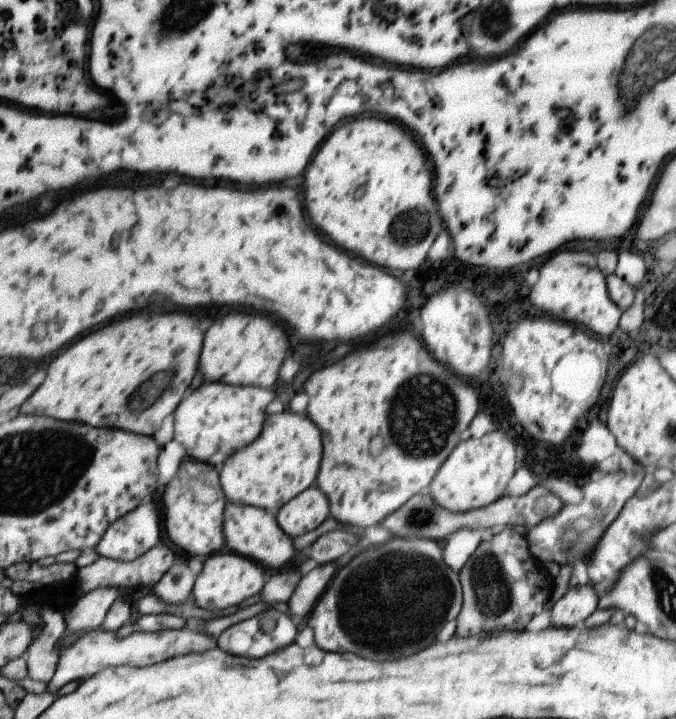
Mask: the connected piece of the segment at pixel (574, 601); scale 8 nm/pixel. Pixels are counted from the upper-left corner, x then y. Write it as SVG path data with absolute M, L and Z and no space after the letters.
M591 585L567 588L565 594L551 607L551 626L571 628L580 626L583 620L597 609L597 599Z

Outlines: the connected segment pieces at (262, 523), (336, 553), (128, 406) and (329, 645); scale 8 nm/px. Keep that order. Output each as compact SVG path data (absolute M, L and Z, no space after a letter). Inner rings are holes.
M227 503L224 508L224 540L228 551L247 557L257 565L269 568L269 571L281 569L293 554L292 540L276 524L275 516L264 509Z
M332 530L317 538L311 546L309 558L317 565L335 562L357 542L359 536L349 530Z
M143 312L115 320L109 328L81 338L59 354L49 366L47 380L19 408L19 414L51 416L65 422L85 420L91 426L153 436L191 384L195 364L199 366L199 346L197 322L181 312ZM157 388L159 394L153 398Z
M391 537L383 544L368 547L336 571L307 616L307 626L315 634L315 644L325 648L325 652L353 652L371 660L397 660L433 644L441 626L457 616L459 604L461 590L457 576L444 563L443 550L437 541Z

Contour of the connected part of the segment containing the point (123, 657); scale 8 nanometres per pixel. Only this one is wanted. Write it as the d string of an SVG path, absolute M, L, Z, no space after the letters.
M185 627L181 629L168 629L157 633L147 632L131 632L125 638L117 638L115 631L103 631L101 628L87 631L84 635L77 639L69 648L64 648L60 654L60 662L57 666L56 674L51 680L48 691L51 693L61 690L65 684L79 680L79 678L89 678L99 670L105 670L107 666L119 666L127 664L127 666L147 666L147 664L155 664L155 662L163 662L167 658L173 656L181 656L181 654L199 654L205 650L216 648L215 639L205 633L196 633L187 630Z

